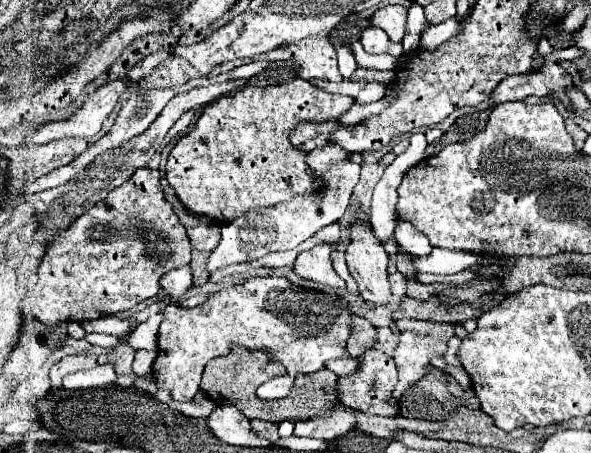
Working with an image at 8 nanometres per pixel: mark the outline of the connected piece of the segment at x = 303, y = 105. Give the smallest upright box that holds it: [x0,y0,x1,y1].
[167,77,353,223]

